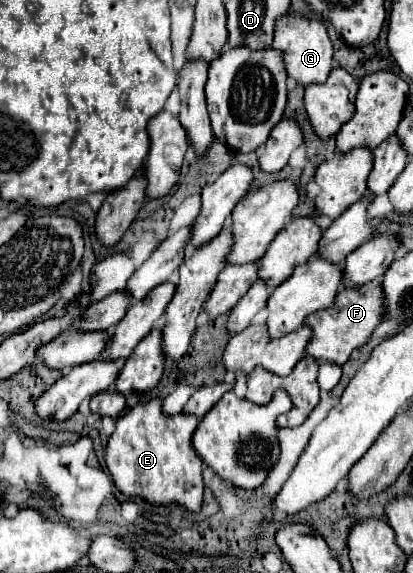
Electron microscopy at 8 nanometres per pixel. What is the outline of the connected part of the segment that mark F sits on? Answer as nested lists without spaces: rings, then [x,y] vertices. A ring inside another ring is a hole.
[[[371,281],[369,285],[359,285],[357,289],[341,289],[337,293],[335,305],[323,311],[315,311],[307,317],[307,325],[313,329],[313,337],[307,345],[307,353],[315,359],[325,359],[337,365],[345,365],[353,349],[365,345],[371,339],[373,329],[383,321],[385,297],[381,281]]]

